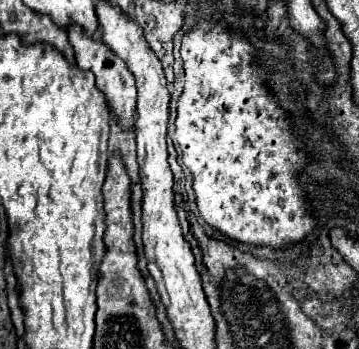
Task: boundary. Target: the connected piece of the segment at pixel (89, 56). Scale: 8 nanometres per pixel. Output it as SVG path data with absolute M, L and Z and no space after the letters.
M71 24L67 28L69 32L69 42L75 48L75 60L81 70L89 70L97 78L97 88L107 96L109 106L113 112L119 116L119 124L129 130L135 124L135 100L137 100L137 90L135 82L131 78L131 72L127 72L127 64L111 50L105 46L101 36L87 36L79 24Z

